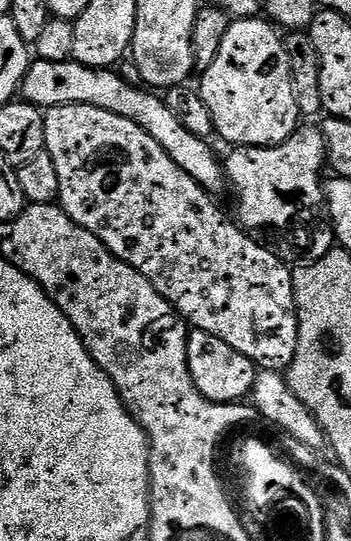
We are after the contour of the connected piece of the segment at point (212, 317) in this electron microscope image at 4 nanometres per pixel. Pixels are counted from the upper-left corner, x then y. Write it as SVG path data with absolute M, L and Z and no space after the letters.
M53 106L44 115L44 148L54 160L54 168L58 168L58 184L60 185L59 205L64 213L70 216L70 220L77 222L82 228L90 231L111 252L115 258L121 258L126 264L130 264L150 284L154 284L157 292L165 298L171 306L174 306L180 317L188 323L189 327L209 333L234 349L242 356L248 357L260 370L287 371L289 364L294 360L294 352L298 344L298 320L296 319L296 305L294 304L294 288L292 287L292 270L289 263L280 257L279 253L267 250L255 242L251 233L245 232L235 221L228 222L228 218L215 206L213 195L209 194L193 180L189 174L182 172L170 156L134 120L118 116L114 112L106 112L97 106Z

